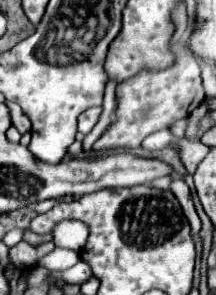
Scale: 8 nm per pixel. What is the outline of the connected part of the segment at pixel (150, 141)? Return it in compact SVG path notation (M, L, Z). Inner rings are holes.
M164 129L164 131L156 131L156 133L152 133L148 139L144 139L142 147L148 149L148 151L158 151L158 149L168 147L172 141L174 141L172 131L170 131L170 129Z

